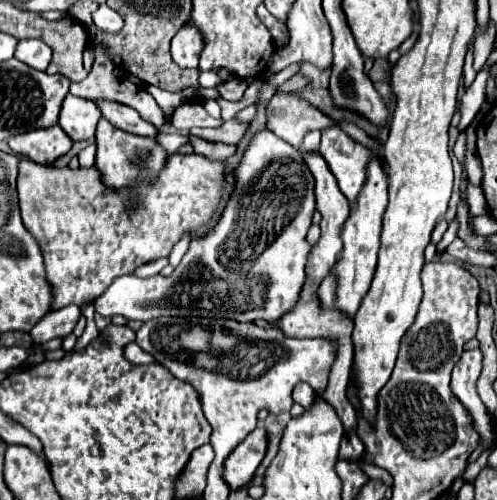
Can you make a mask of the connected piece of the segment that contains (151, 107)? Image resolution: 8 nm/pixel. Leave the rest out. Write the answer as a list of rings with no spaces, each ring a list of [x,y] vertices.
[[[90,42],[90,46],[94,48],[94,54],[96,54],[94,68],[92,68],[92,72],[88,74],[88,78],[82,80],[82,82],[71,83],[70,94],[80,96],[80,98],[86,98],[86,100],[98,100],[98,98],[114,100],[114,102],[120,102],[120,104],[126,104],[126,106],[134,108],[142,118],[146,118],[146,120],[152,122],[154,126],[162,126],[162,124],[166,124],[166,114],[164,114],[164,110],[162,110],[162,108],[158,106],[158,102],[146,92],[146,88],[140,88],[140,86],[132,84],[128,78],[114,76],[112,72],[116,69],[116,65],[110,62],[110,58],[108,58],[106,52],[102,50],[102,46],[94,46],[92,42]]]

